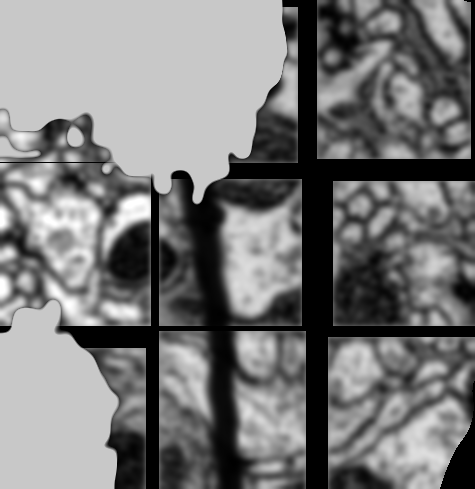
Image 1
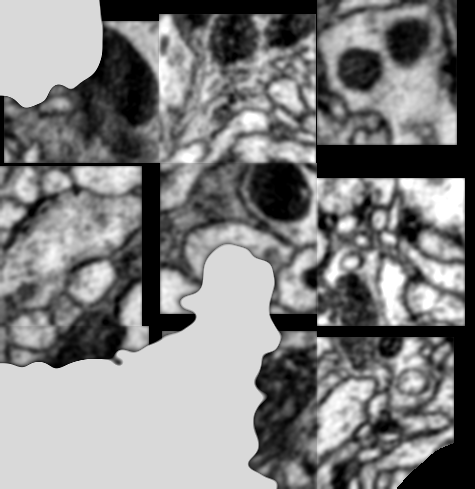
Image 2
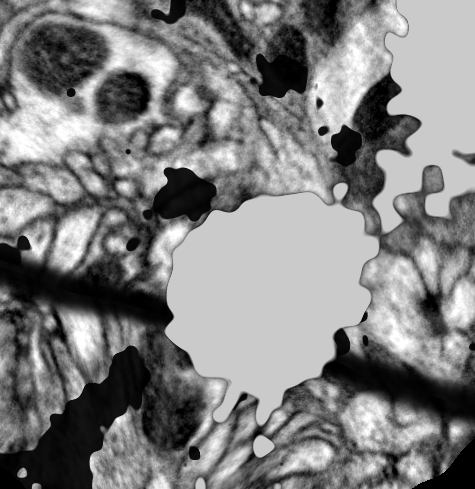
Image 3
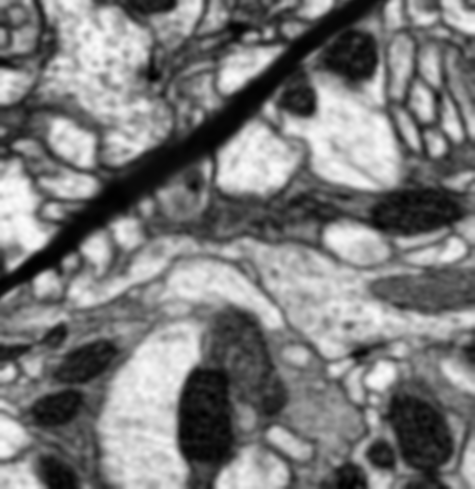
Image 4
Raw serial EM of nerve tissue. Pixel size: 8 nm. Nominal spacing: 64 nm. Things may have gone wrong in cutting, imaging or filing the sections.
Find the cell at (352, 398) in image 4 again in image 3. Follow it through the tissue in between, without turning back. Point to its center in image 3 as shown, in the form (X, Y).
(451, 271)

